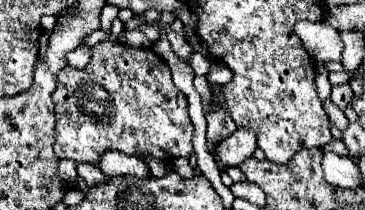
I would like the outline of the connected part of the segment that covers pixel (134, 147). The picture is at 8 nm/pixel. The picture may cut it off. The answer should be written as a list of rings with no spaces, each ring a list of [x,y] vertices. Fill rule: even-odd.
[[[103,41],[95,45],[93,59],[85,69],[65,67],[53,91],[55,103],[55,155],[77,163],[99,165],[105,151],[123,151],[127,155],[153,155],[161,161],[189,157],[193,153],[193,123],[187,113],[185,95],[173,85],[169,65],[153,49],[133,49],[121,43]]]

